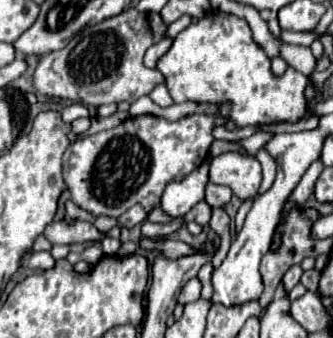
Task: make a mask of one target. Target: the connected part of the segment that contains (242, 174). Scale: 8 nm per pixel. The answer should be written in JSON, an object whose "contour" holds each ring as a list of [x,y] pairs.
{"contour":[[[235,152],[219,154],[209,164],[209,182],[229,186],[241,200],[253,198],[261,184],[261,164],[253,156]]]}

